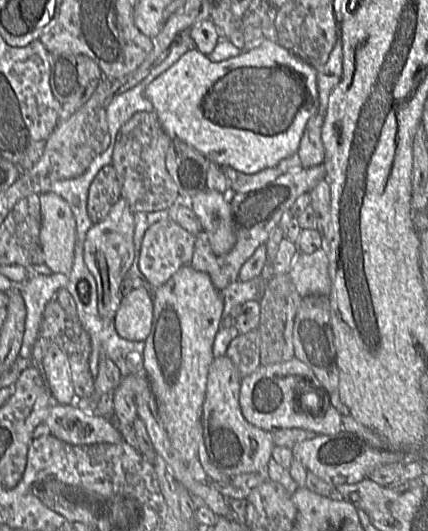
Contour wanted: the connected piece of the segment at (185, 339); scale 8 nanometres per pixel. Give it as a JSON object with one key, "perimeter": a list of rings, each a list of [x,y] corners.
{"perimeter":[[[189,264],[183,266],[172,278],[170,278],[163,286],[153,289],[153,319],[150,333],[146,340],[144,341],[144,352],[143,352],[143,368],[149,379],[150,389],[154,395],[157,413],[160,418],[161,424],[164,427],[170,442],[174,449],[180,454],[180,456],[187,463],[192,462],[197,457],[200,447],[202,445],[202,412],[203,412],[203,403],[206,395],[206,385],[207,385],[207,376],[211,363],[213,362],[215,356],[213,353],[213,343],[215,336],[222,325],[223,318],[223,309],[224,304],[220,295],[220,290],[217,290],[210,276],[201,271],[195,270]]]}

